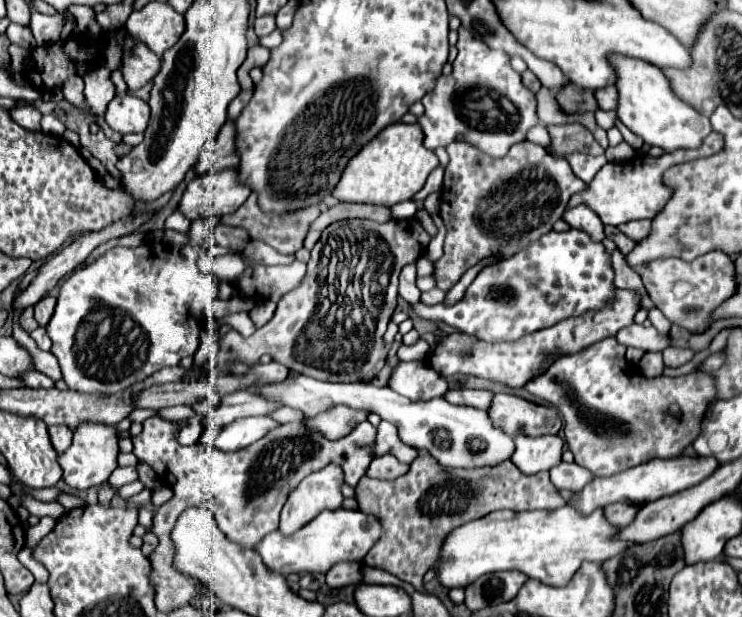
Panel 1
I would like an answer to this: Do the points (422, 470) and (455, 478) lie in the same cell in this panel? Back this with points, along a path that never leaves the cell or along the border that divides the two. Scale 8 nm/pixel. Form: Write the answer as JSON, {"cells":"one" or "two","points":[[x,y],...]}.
{"cells":"one","points":[[438,477]]}

